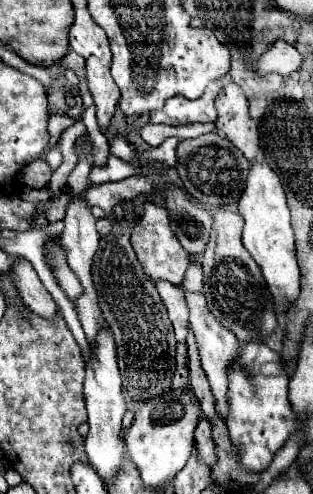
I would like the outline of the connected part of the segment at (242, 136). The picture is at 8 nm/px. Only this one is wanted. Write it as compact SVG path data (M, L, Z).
M226 84L222 92L216 96L216 130L224 132L226 138L250 160L256 160L260 150L258 128L256 122L250 118L248 100L238 84Z

